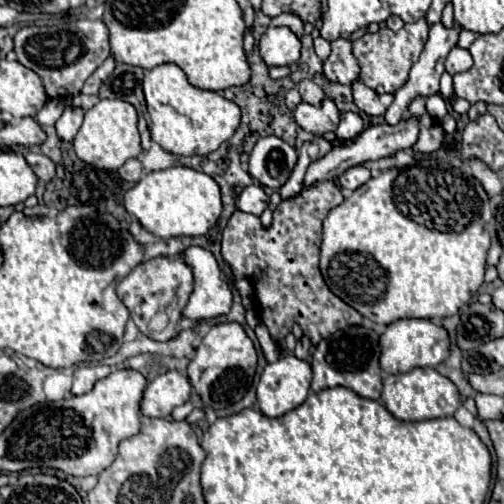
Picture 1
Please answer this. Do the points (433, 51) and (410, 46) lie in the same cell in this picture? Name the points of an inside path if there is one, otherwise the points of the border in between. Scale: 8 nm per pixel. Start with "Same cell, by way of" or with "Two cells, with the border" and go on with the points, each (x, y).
Two cells, with the border (394, 95), (406, 83), (412, 66), (418, 61), (424, 46), (426, 46), (427, 37), (429, 37), (429, 25)

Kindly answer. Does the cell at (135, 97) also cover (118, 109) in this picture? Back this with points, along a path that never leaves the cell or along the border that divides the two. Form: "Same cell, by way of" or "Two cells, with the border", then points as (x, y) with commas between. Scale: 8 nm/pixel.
Two cells, with the border (99, 100), (124, 100), (124, 102), (134, 106), (137, 110), (137, 127), (141, 134), (143, 151)

